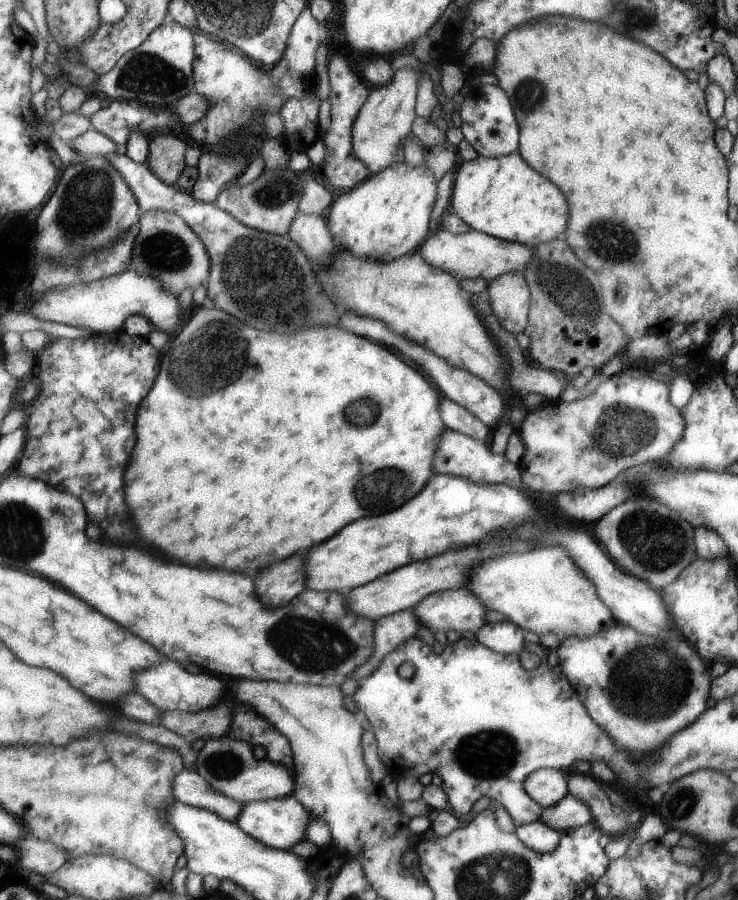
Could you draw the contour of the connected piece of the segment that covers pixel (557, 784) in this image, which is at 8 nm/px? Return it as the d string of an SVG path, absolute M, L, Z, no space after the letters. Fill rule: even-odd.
M539 769L531 772L524 788L538 804L544 808L552 807L569 794L568 778L570 775L563 770Z

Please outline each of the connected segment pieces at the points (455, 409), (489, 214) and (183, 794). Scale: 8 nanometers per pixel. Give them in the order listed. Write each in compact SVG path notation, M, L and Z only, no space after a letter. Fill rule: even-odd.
M449 397L440 400L440 416L443 417L444 424L448 428L476 437L476 440L484 441L490 432L490 428L475 413L470 412L456 401L450 400Z
M518 150L501 157L478 155L473 160L463 161L454 175L449 211L462 217L474 231L535 248L539 244L552 242L560 234L560 238L563 237L568 224L568 204L560 188L532 170Z
M185 768L175 776L173 783L176 800L184 804L208 809L230 822L238 819L243 812L244 802L209 787L208 782L197 772L188 771Z

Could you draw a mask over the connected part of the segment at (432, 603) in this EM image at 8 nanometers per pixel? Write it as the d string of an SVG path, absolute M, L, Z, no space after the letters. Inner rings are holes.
M460 587L440 591L434 595L424 598L414 609L417 619L420 620L420 626L426 626L432 634L438 630L444 632L475 632L477 633L484 628L487 621L485 620L487 606L468 588Z

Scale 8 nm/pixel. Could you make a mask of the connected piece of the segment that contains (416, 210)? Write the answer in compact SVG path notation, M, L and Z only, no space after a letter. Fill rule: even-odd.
M404 162L370 176L351 191L337 193L327 223L336 248L385 263L412 253L429 236L428 222L436 200L436 183L433 172L425 165L411 167Z

